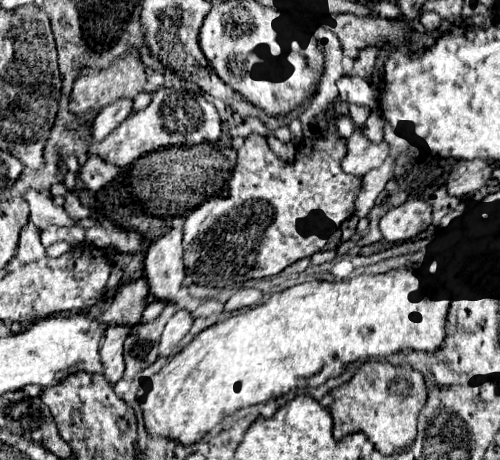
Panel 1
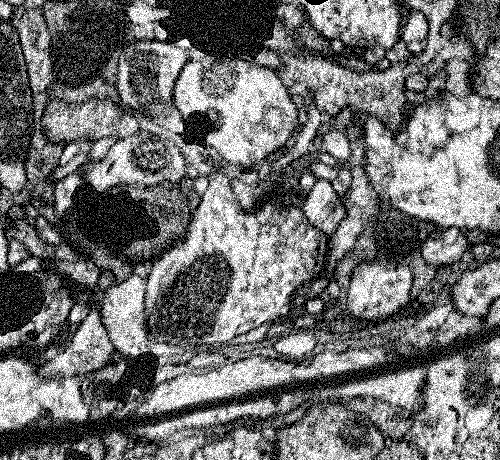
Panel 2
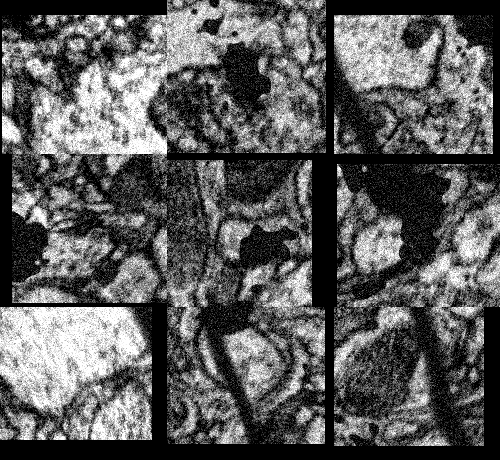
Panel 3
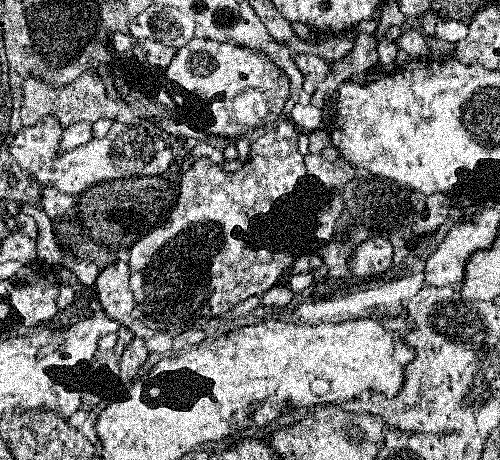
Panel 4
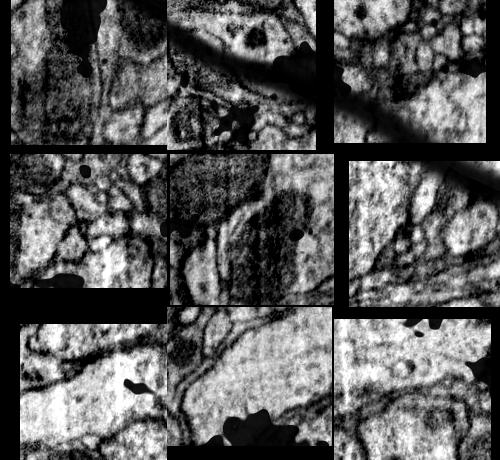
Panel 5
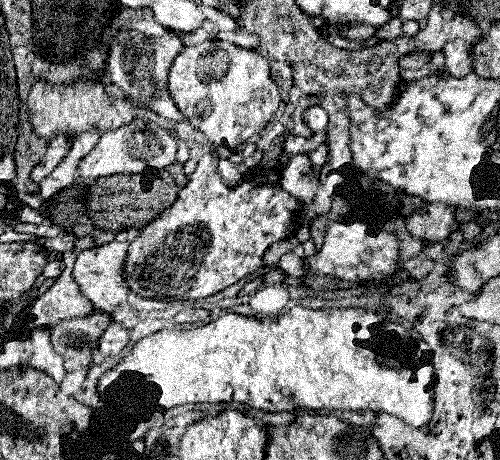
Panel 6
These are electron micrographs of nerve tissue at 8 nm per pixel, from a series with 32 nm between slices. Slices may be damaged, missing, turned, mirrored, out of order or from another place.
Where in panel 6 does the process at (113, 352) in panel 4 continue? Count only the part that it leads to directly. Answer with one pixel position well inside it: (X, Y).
(75, 340)

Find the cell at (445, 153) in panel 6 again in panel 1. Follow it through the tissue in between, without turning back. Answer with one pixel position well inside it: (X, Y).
(493, 94)

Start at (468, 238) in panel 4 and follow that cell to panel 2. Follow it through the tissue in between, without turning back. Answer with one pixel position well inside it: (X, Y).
(473, 296)

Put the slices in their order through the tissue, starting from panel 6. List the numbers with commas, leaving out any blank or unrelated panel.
6, 2, 3, 1, 5, 4

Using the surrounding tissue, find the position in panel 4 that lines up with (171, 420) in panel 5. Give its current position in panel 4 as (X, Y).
(86, 439)

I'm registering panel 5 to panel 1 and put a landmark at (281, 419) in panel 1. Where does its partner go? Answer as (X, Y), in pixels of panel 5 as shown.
(324, 420)

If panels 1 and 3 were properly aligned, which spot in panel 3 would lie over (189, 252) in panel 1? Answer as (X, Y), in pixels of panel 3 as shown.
(338, 381)

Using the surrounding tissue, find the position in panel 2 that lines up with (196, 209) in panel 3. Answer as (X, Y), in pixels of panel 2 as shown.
(26, 87)

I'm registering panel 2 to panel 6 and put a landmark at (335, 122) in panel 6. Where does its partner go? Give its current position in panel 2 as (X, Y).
(355, 148)

